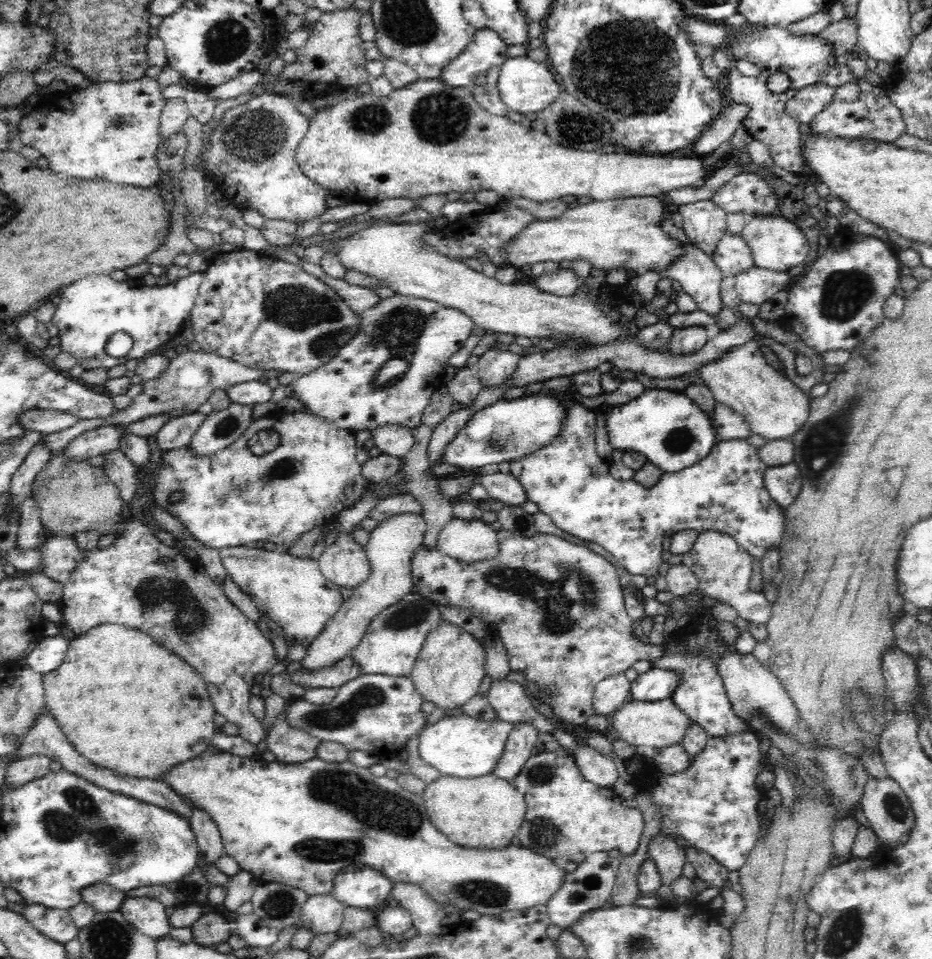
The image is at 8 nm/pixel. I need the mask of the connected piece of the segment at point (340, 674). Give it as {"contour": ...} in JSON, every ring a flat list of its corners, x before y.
{"contour":[[345,656,340,662,322,670,301,670,300,668,291,674,291,679,305,689,339,689,345,682,356,678,358,674,361,674,359,668,353,664,351,658]]}

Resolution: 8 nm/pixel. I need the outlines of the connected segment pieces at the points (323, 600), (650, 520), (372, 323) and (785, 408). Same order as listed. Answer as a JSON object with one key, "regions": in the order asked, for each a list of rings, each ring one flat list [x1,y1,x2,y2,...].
{"regions":[[[245,546,224,547,219,553,227,575,249,595,259,611,266,613,282,628,287,645,309,647,344,602,339,586,324,578,316,559]],[[574,392,560,394,560,405,564,407,565,418,561,420,559,433,548,443,513,459,510,463,511,476,522,486,528,500,534,502,539,510,548,515,558,527,581,538,588,543,600,544,618,560,616,566,626,568,630,574,650,577,656,576,662,564,662,551,672,534,682,530,696,530,702,533,715,530,728,534,756,560,762,560,770,546,779,548,784,536,784,508,770,497,765,486,765,473,769,467,746,439,718,441,700,462,676,474,662,473,656,486,643,486,630,480,616,480,610,474,611,463,602,460,596,452,594,410,586,409,573,399]],[[394,296,386,300,380,298,373,306,357,311,355,318,358,330,353,338,328,363,322,364,311,374,294,379,292,396,298,396,308,406,308,414,321,418,331,428,346,429,352,433,388,424,400,424,412,429,422,425,422,416,435,390,446,384,444,370,448,361,460,350,475,326,472,319,440,303,409,296]],[[754,340,740,344,740,346,734,346,730,352,718,358,718,362,696,368,696,372,698,372,698,378,702,379,711,390,716,402,728,406,745,421,745,424,748,424,750,434,759,434,769,441,779,441,780,439,791,438,800,430,810,414,812,398,806,398,797,385,794,386,786,375,782,376,768,363,764,358,764,353,760,351,758,342]]]}

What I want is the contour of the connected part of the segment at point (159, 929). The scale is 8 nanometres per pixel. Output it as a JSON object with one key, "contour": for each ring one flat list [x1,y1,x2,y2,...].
{"contour":[[127,895,119,911,141,933,159,939,168,937,171,932,170,918,166,915,165,908,159,900]]}

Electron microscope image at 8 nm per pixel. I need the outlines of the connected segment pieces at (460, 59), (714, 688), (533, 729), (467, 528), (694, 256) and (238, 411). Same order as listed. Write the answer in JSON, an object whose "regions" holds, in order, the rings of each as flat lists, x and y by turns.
{"regions":[[[488,28,475,32,470,44,456,58,444,66,437,80,447,88,470,86,477,74,494,66,501,66,507,59,508,45]],[[704,624,691,628,688,632,668,641,668,654,664,654,660,660,653,662,656,668,673,670,679,674,679,683,671,699,693,722,698,722,709,736,751,731,750,724,742,721,740,716,732,710,732,703,720,679,720,673,716,671,716,662,730,652,733,652,733,648,724,641,720,633]],[[531,721,514,722,503,750,503,756,495,766,493,773,498,778,507,779,512,783,517,772,532,756,537,734,538,729]],[[451,518,440,531,436,548,462,563,478,562,497,554,497,531,482,520]],[[679,241,681,253,674,258,664,272,662,278,668,277,682,285,686,294,690,295,697,308,710,316,718,316,722,310,720,299,720,282,724,277,712,257,702,249,690,243]],[[232,403,226,410,212,412,192,435,189,446,200,455,212,454,230,446,255,419,252,405]]]}

